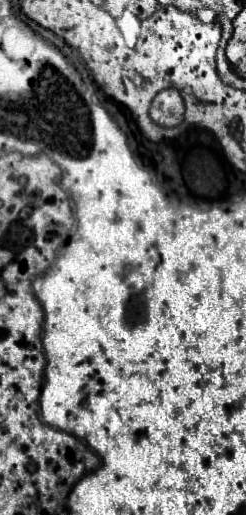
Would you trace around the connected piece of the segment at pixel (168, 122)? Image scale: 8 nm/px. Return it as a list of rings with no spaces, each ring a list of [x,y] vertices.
[[[161,90],[151,104],[151,118],[161,126],[177,126],[183,120],[185,104],[177,90]]]

